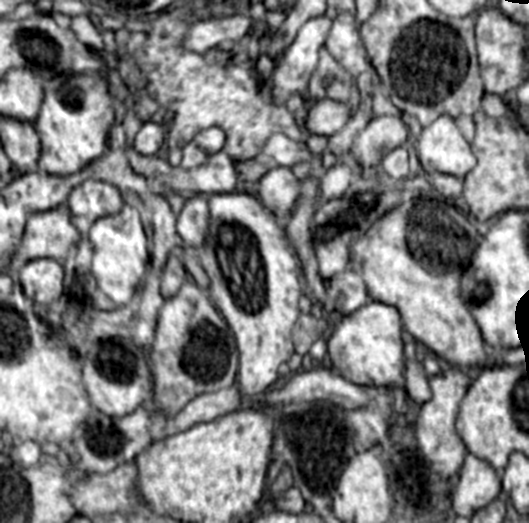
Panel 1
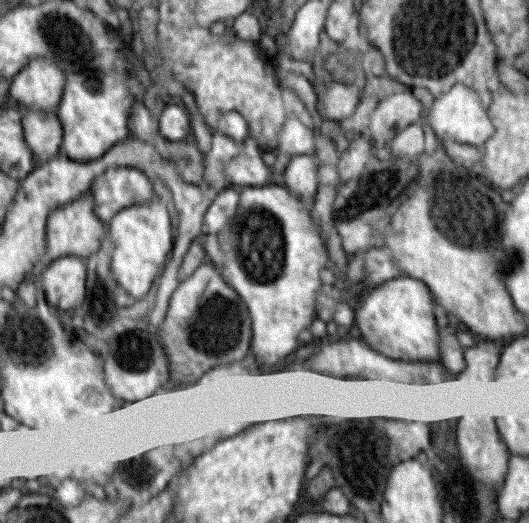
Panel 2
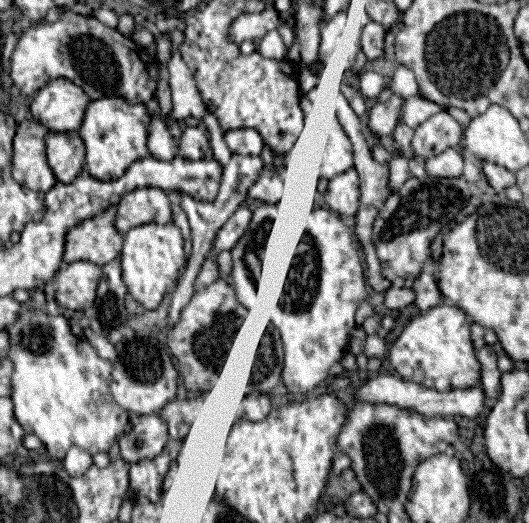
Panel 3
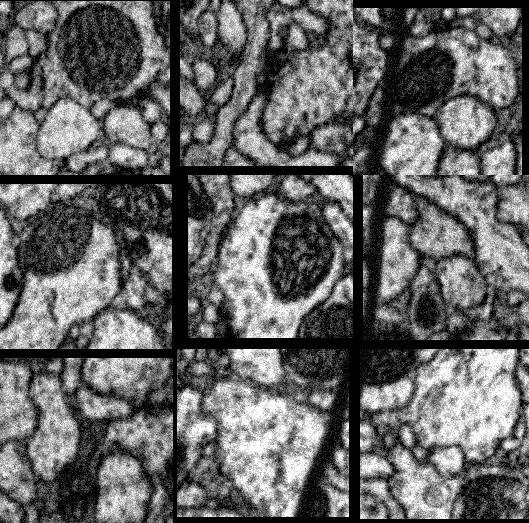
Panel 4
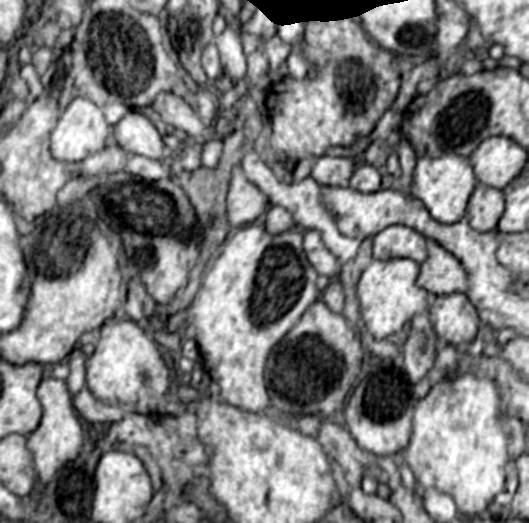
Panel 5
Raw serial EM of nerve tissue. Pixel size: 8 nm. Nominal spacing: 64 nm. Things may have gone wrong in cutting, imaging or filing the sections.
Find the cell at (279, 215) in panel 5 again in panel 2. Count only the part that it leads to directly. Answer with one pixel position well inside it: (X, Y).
(250, 170)

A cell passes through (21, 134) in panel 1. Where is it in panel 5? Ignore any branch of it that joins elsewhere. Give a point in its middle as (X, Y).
(485, 206)

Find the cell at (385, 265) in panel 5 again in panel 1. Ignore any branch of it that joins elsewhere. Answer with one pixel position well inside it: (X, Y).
(120, 241)

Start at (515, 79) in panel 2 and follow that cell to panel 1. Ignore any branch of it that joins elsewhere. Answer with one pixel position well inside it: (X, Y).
(492, 105)

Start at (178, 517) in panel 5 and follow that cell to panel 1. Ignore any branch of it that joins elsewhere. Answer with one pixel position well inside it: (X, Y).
(290, 501)

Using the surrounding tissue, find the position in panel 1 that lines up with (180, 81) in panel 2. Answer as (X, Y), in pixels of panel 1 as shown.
(163, 101)

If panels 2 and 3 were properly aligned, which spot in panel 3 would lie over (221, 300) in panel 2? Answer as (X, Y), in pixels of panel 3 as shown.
(235, 320)

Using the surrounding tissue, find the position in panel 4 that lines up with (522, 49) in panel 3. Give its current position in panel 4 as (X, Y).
(40, 42)

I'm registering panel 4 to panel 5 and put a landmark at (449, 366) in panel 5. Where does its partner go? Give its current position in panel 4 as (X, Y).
(458, 329)

